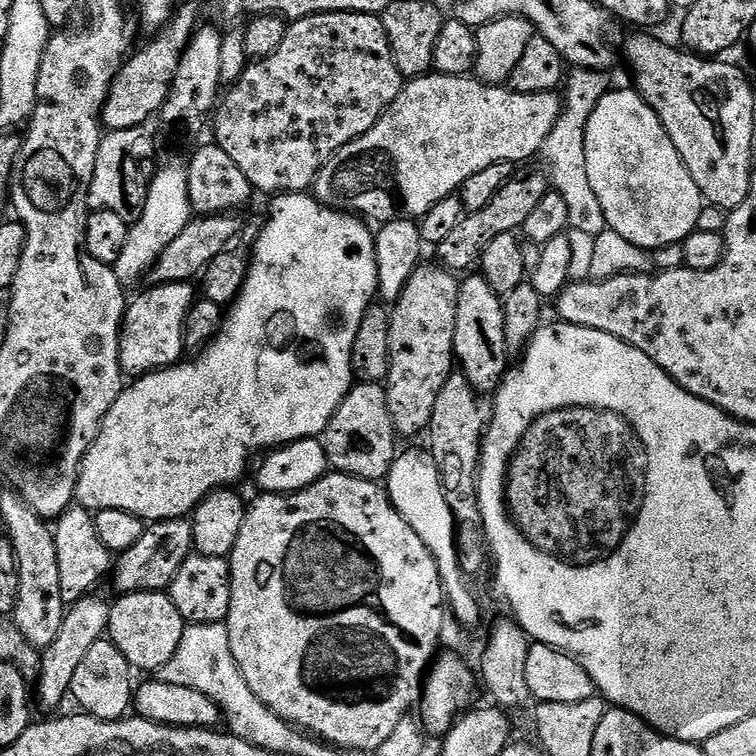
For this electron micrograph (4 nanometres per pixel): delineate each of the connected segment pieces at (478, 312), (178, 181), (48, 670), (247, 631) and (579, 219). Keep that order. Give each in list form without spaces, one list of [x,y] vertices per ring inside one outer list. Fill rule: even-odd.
[[[468,274],[460,280],[458,314],[454,314],[454,350],[459,371],[477,394],[495,393],[509,371],[510,349],[506,342],[506,322],[502,297],[486,282],[482,274]]]
[[[182,159],[172,160],[169,164],[161,163],[152,178],[152,185],[148,188],[146,206],[142,210],[142,218],[128,229],[126,246],[122,246],[122,254],[118,254],[115,270],[121,284],[131,286],[140,279],[147,277],[152,271],[152,263],[186,230],[186,226],[194,218],[190,194],[188,193],[188,166]]]
[[[96,595],[84,596],[77,604],[67,609],[62,622],[62,630],[58,630],[58,638],[54,638],[54,642],[48,648],[43,649],[40,658],[40,675],[34,681],[34,700],[39,707],[41,704],[48,711],[45,713],[55,713],[57,711],[55,708],[63,702],[64,696],[66,700],[72,687],[74,670],[78,670],[82,658],[86,658],[86,650],[90,650],[94,642],[105,639],[112,610],[109,601],[106,602]]]
[[[329,471],[321,480],[314,482],[310,486],[306,486],[297,492],[289,492],[287,494],[260,494],[257,500],[247,505],[244,521],[242,522],[242,530],[238,534],[238,542],[234,542],[234,550],[230,557],[232,565],[232,593],[230,594],[230,610],[226,621],[229,630],[230,651],[234,654],[234,661],[237,662],[238,670],[241,671],[242,677],[246,680],[250,689],[253,690],[256,698],[260,699],[271,711],[284,720],[286,723],[303,730],[305,733],[311,734],[318,741],[323,741],[327,745],[341,749],[345,753],[349,752],[370,752],[376,754],[379,748],[390,734],[398,727],[398,722],[412,712],[412,703],[419,701],[422,696],[422,685],[426,679],[426,673],[429,671],[430,665],[433,663],[434,657],[437,655],[438,649],[441,647],[439,642],[439,634],[441,633],[441,625],[446,613],[446,597],[444,595],[444,582],[440,579],[441,565],[436,564],[436,560],[432,557],[432,548],[421,544],[416,533],[409,528],[400,513],[392,507],[388,493],[377,481],[363,480],[357,476],[348,476],[345,472]]]
[[[572,68],[567,73],[562,88],[560,117],[558,122],[554,122],[554,130],[550,130],[542,149],[542,157],[548,163],[546,175],[551,187],[566,202],[569,229],[594,237],[605,232],[608,223],[606,214],[602,214],[602,202],[598,202],[598,194],[594,194],[590,178],[586,175],[586,126],[590,122],[590,114],[598,110],[598,102],[613,91],[610,77],[608,72],[595,72],[589,68]]]

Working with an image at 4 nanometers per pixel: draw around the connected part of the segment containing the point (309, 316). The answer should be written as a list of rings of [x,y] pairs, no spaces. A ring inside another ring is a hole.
[[[293,192],[277,195],[273,200],[276,201],[272,204],[272,213],[269,214],[268,221],[263,221],[260,237],[256,239],[256,246],[252,250],[248,277],[244,279],[239,296],[227,309],[216,337],[199,355],[188,358],[192,360],[185,359],[170,368],[161,368],[159,372],[152,372],[149,376],[133,379],[116,399],[114,406],[110,406],[100,424],[100,433],[84,455],[84,464],[80,468],[80,480],[76,484],[76,500],[79,507],[89,510],[126,510],[145,522],[191,517],[196,507],[209,494],[236,486],[243,478],[251,456],[259,457],[269,450],[283,448],[285,444],[319,437],[326,430],[330,418],[334,418],[338,406],[342,406],[346,394],[354,387],[352,352],[356,349],[358,330],[362,326],[366,310],[373,307],[378,296],[378,262],[375,261],[376,238],[373,229],[368,229],[369,225],[359,215],[325,208],[312,194]]]

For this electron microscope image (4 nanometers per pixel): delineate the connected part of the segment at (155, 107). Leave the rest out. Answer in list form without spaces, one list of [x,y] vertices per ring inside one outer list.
[[[188,4],[185,8],[177,7],[172,19],[164,25],[162,31],[153,35],[156,37],[144,49],[141,47],[125,60],[120,73],[112,79],[104,103],[102,124],[108,132],[139,128],[147,125],[149,123],[147,120],[151,116],[153,119],[159,113],[168,97],[168,87],[172,85],[172,79],[178,70],[178,62],[201,23],[199,20],[200,16],[196,13],[194,5]]]

